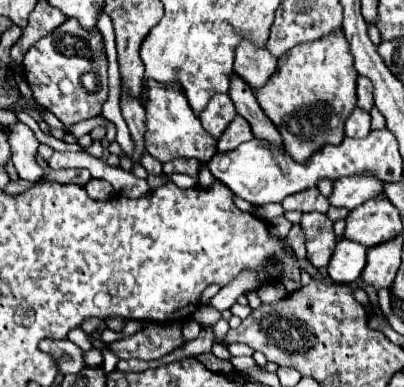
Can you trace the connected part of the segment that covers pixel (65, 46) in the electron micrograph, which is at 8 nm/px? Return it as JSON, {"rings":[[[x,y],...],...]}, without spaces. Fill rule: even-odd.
{"rings":[[[66,19],[54,33],[42,37],[34,43],[24,57],[24,77],[32,87],[34,99],[52,111],[66,127],[72,127],[84,119],[92,119],[102,111],[102,105],[108,97],[108,59],[104,51],[104,39],[98,29],[84,29],[78,21]]]}

